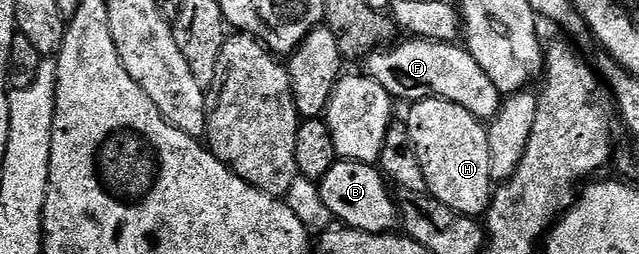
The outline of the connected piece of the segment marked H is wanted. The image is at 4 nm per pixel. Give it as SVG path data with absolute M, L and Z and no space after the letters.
M429 98L417 100L409 108L406 127L425 175L428 195L464 216L483 217L494 191L487 127L470 110L454 102Z

